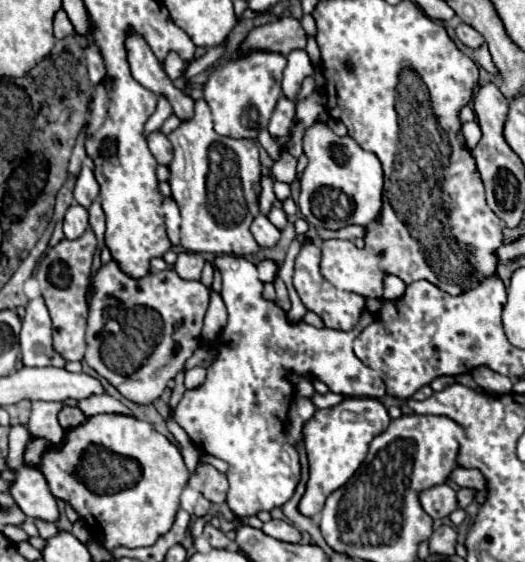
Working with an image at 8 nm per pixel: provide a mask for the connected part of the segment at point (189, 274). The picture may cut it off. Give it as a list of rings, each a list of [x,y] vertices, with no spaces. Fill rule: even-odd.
[[[183,251],[183,253],[177,255],[177,261],[175,261],[173,269],[183,279],[199,279],[201,277],[201,269],[203,269],[203,263],[205,263],[205,259],[199,253]]]

